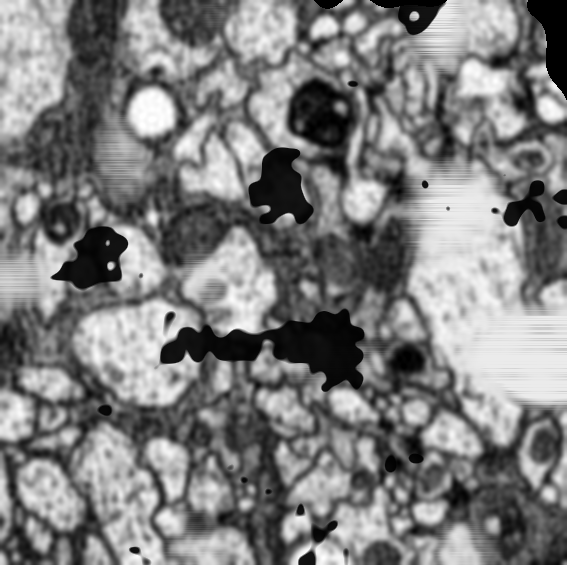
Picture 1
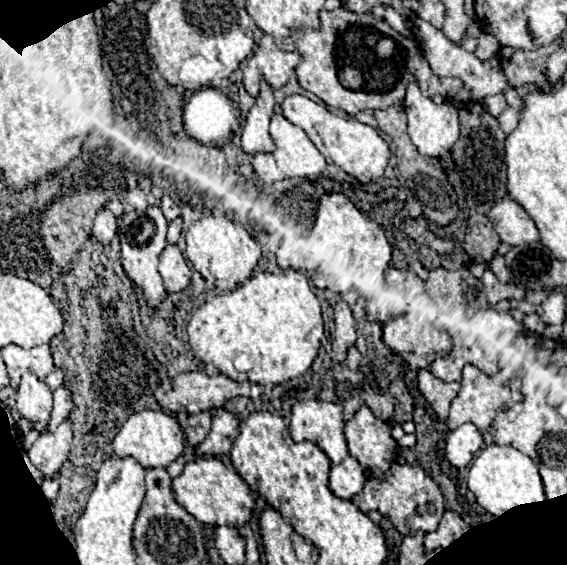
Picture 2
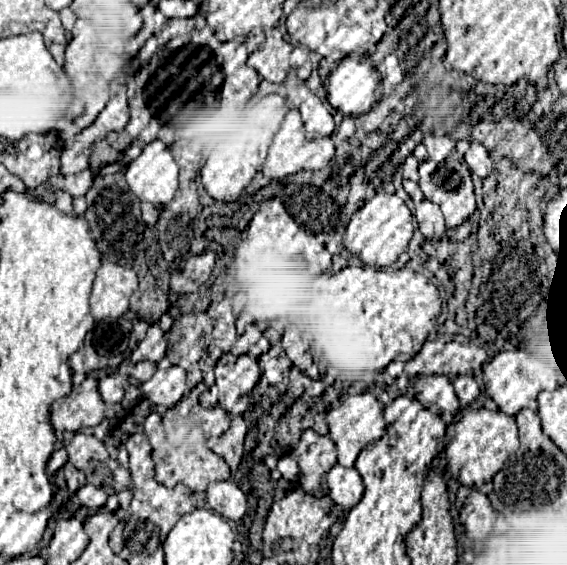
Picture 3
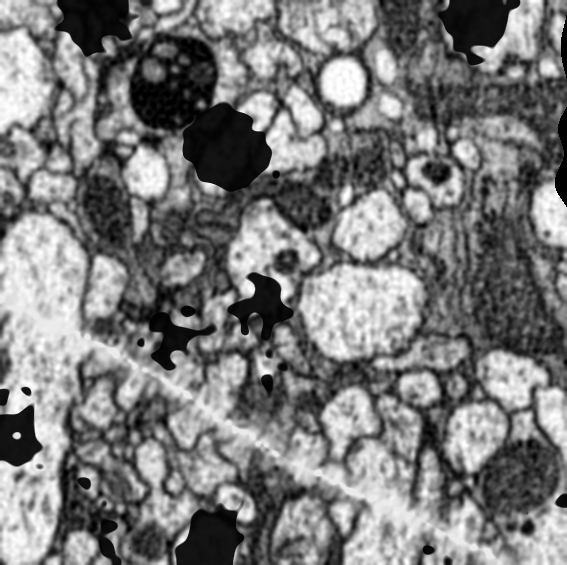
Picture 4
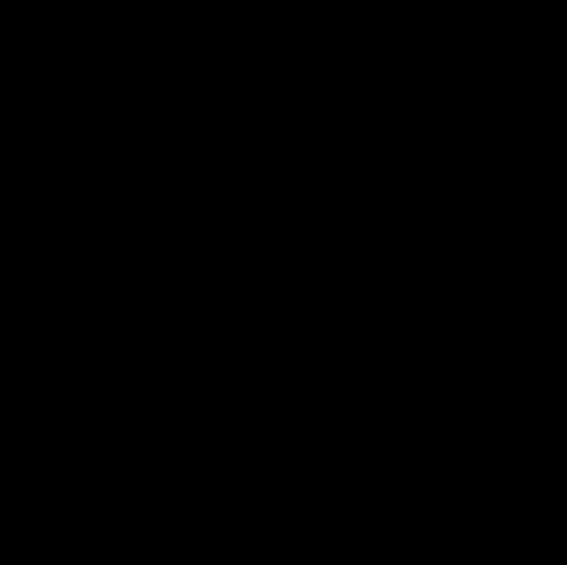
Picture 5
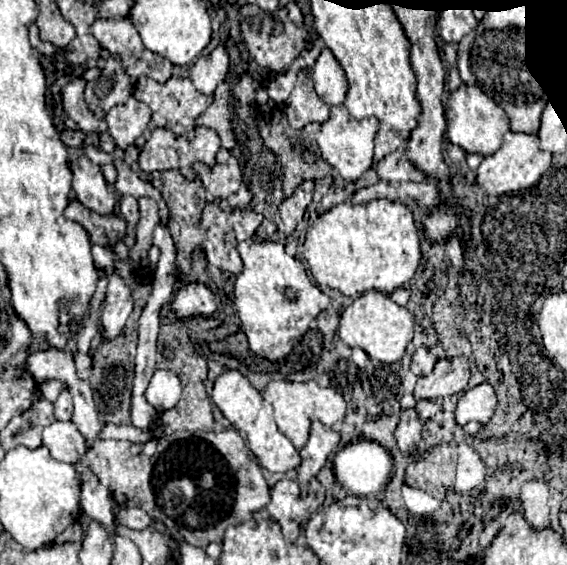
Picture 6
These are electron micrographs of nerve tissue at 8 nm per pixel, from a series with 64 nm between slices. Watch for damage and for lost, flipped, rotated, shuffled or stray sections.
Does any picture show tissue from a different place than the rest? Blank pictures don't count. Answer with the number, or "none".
none

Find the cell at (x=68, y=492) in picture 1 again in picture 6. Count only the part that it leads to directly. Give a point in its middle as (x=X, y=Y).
(x=475, y=122)

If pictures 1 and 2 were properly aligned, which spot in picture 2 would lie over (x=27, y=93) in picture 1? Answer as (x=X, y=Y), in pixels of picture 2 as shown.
(x=67, y=125)

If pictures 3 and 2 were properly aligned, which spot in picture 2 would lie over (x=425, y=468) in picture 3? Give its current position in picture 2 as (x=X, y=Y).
(x=266, y=489)

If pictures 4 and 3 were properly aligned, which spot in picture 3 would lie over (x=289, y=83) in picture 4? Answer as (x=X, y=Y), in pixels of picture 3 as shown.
(x=298, y=87)

